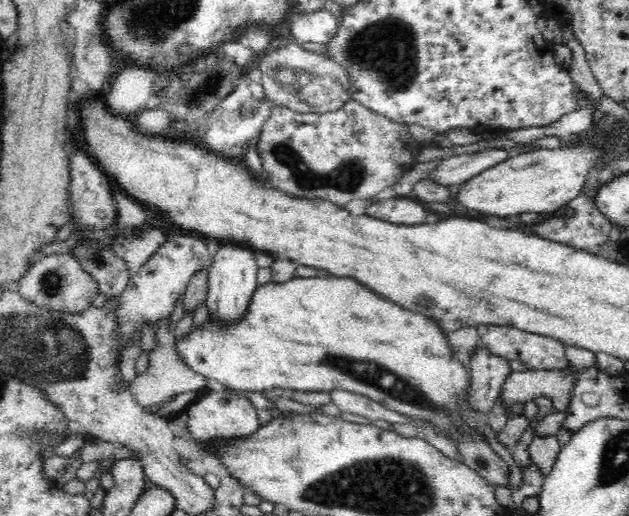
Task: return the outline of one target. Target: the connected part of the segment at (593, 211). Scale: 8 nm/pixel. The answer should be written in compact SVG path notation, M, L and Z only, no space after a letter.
M585 192L574 198L571 206L574 208L574 214L571 217L542 219L534 225L527 226L526 230L543 239L557 241L558 243L569 245L574 249L581 249L582 251L587 251L607 259L606 248L608 246L604 246L604 244L609 240L609 236L613 232L611 221L598 208L594 197L585 195Z

